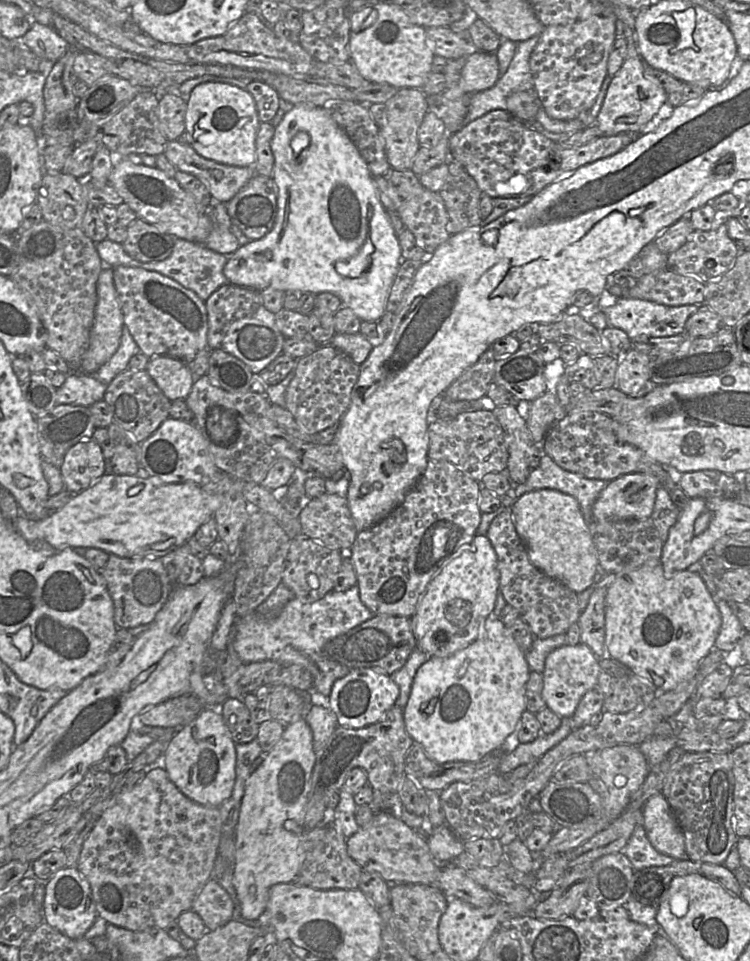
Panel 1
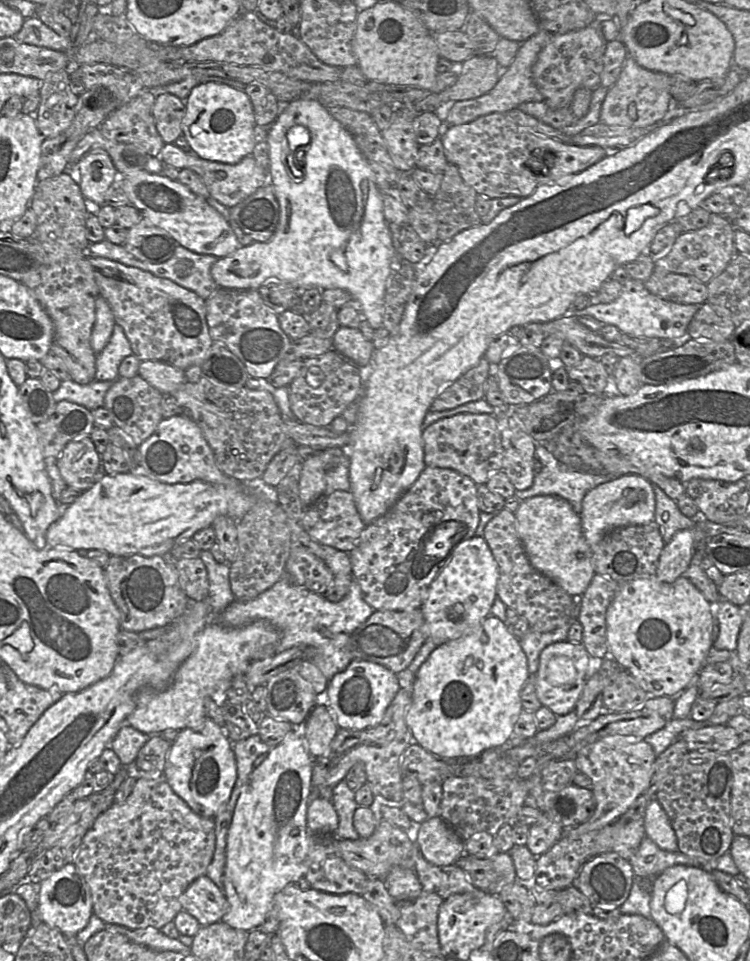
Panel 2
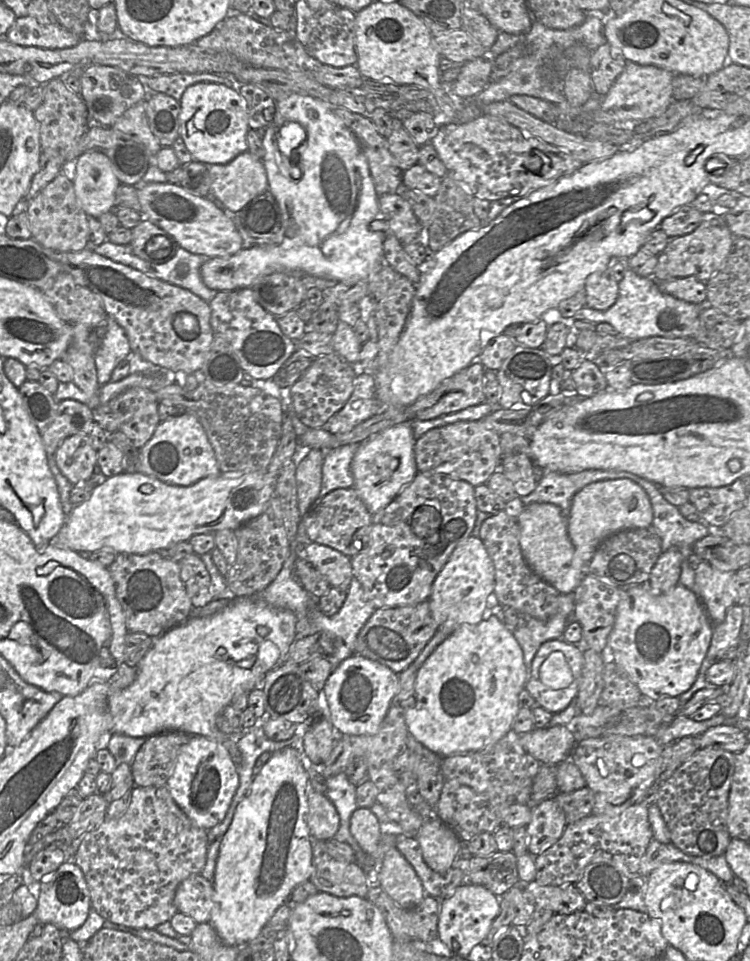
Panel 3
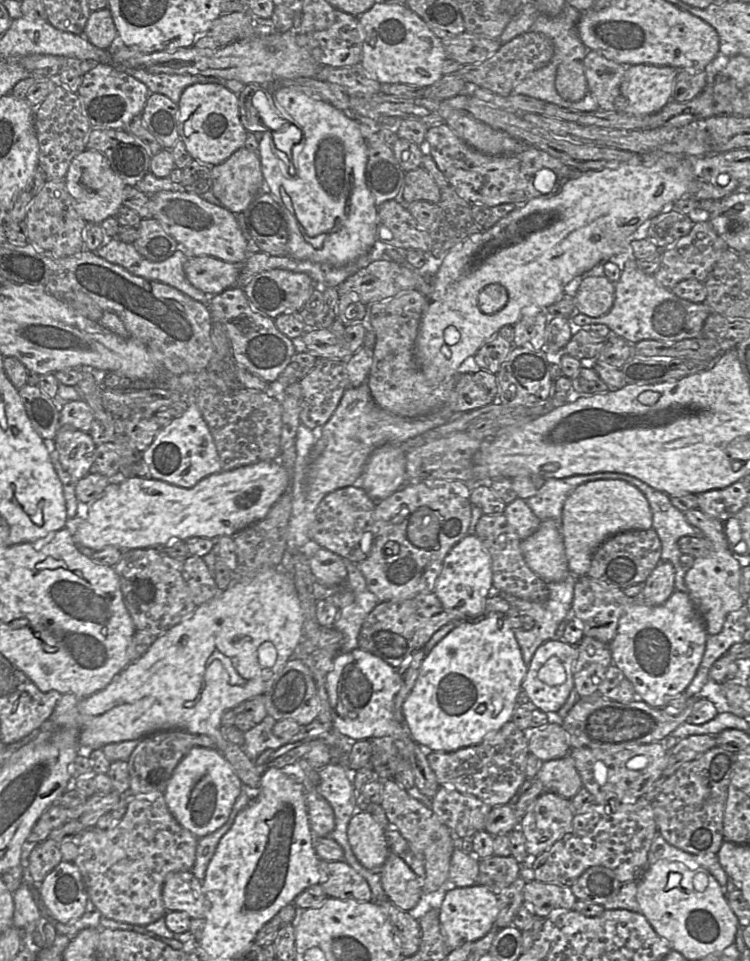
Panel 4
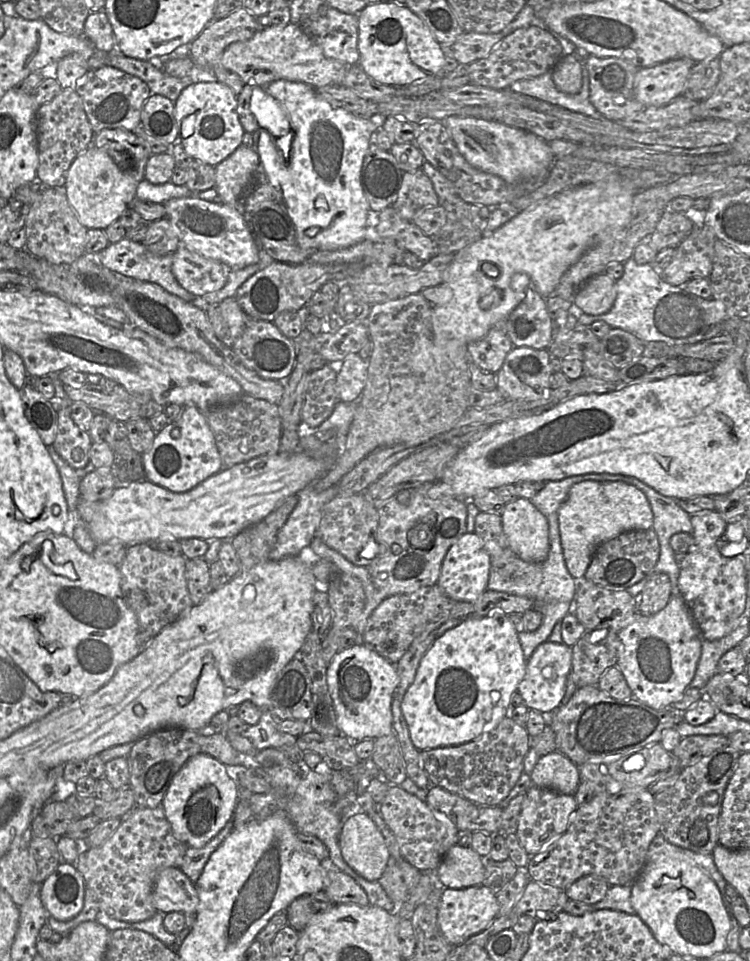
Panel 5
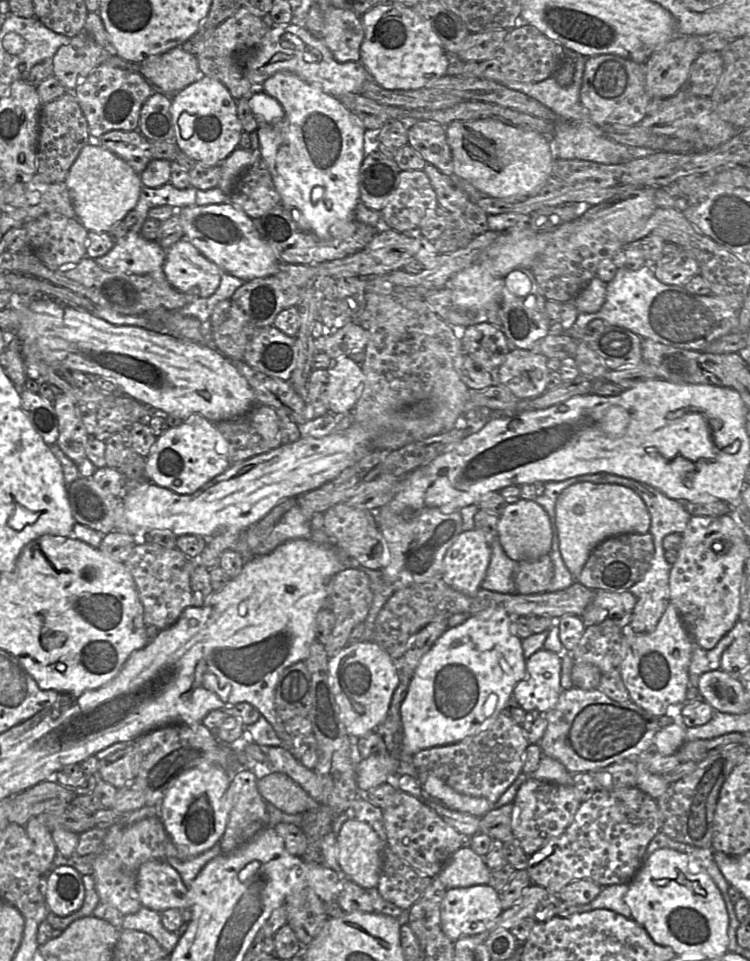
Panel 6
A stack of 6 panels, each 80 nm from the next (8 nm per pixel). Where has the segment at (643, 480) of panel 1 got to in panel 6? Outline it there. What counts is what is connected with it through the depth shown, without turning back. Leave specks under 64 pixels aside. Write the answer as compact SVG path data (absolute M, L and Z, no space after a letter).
M580 482L567 487L556 501L555 517L560 553L574 578L580 574L591 551L605 539L650 530L650 515L641 497L617 484Z

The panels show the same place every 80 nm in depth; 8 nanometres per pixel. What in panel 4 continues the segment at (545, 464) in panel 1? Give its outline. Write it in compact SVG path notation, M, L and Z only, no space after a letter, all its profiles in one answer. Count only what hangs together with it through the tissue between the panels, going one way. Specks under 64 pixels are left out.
M593 473L568 478L545 478L544 485L528 498L526 504L539 520L551 519L561 531L562 510L567 497L579 485L595 480L621 479L618 473Z

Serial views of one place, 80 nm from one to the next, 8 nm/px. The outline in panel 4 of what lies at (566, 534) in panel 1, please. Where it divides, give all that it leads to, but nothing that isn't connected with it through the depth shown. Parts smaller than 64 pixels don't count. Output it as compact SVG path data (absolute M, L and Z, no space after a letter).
M551 519L542 520L537 530L522 540L522 552L530 569L547 583L572 575L560 527Z

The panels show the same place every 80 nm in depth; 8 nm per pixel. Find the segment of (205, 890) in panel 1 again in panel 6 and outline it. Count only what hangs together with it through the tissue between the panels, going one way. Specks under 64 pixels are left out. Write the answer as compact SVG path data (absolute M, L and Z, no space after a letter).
M149 860L140 865L136 890L142 907L157 912L188 908L188 888L179 873L164 860Z

